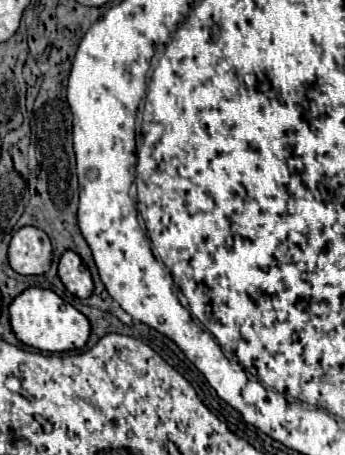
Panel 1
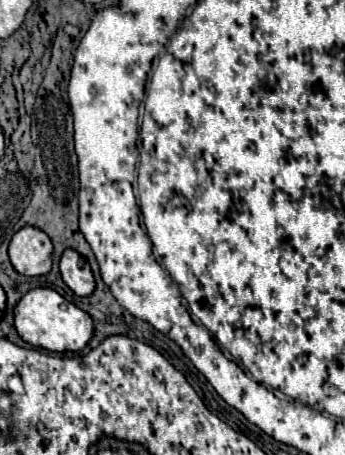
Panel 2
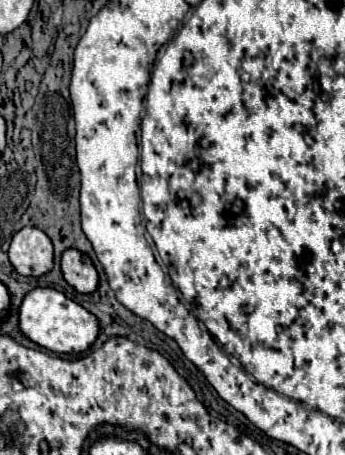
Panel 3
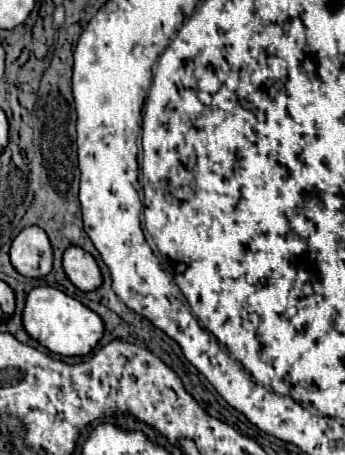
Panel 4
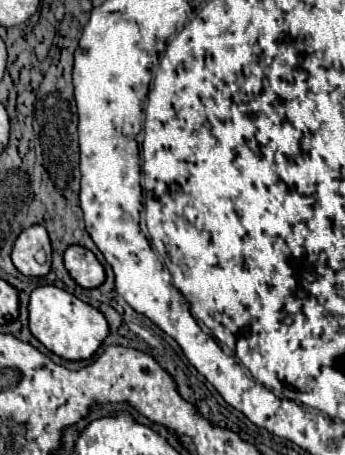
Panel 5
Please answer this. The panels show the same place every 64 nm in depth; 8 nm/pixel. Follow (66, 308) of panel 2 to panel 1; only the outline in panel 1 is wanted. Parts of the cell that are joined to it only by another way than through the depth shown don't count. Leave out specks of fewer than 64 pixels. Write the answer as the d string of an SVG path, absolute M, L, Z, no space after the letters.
M28 288L10 304L10 324L18 340L44 352L80 350L90 338L90 322L72 304L64 302L56 292L44 288Z

